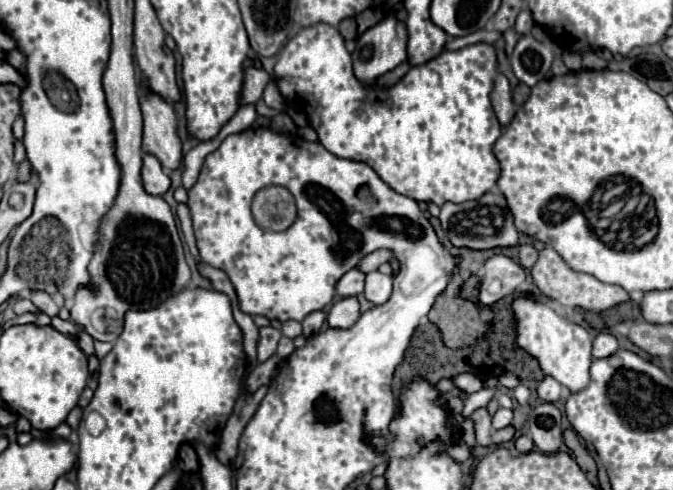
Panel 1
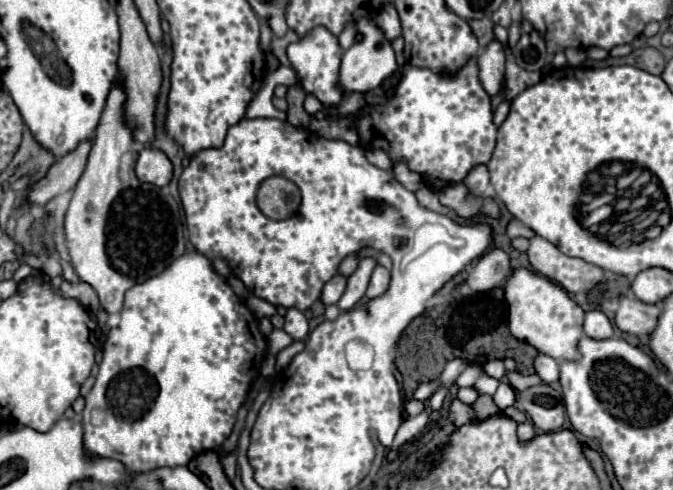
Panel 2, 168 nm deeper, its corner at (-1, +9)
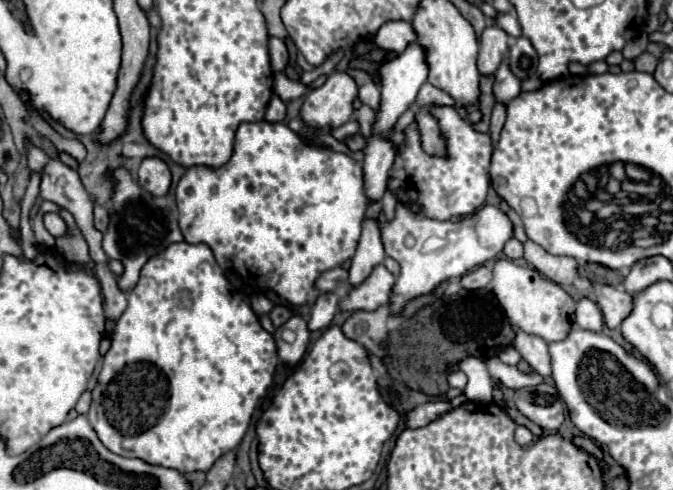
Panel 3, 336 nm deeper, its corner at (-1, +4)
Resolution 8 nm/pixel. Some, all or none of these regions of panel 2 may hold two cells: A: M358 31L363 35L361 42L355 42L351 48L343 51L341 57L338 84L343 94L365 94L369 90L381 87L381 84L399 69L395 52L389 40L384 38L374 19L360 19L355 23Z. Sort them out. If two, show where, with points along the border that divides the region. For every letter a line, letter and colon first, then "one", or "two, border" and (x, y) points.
A: one

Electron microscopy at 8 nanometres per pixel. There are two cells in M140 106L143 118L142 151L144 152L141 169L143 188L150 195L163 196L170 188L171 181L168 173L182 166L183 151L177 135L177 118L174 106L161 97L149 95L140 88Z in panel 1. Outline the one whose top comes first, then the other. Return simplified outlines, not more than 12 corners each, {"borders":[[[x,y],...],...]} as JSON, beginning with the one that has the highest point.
{"borders":[[[140,88],[142,151],[182,166],[174,106]],[[144,154],[141,180],[150,195],[170,188],[169,171],[154,155]]]}

